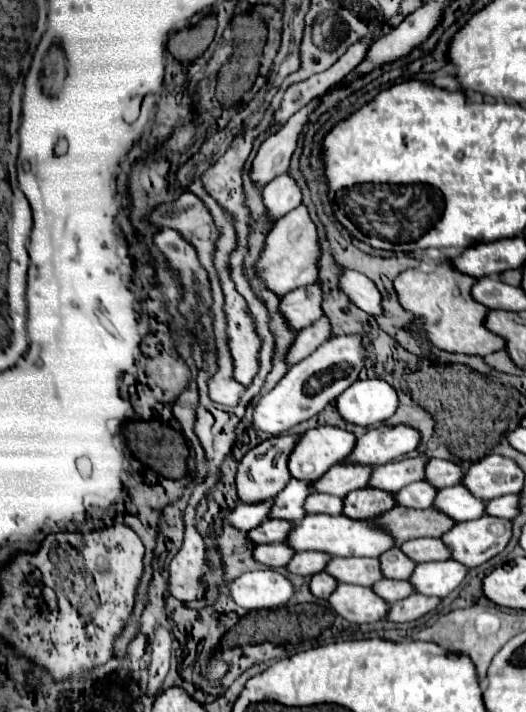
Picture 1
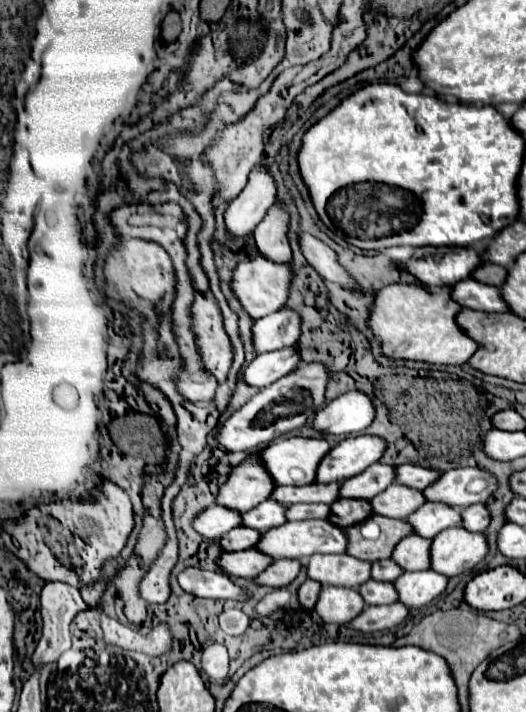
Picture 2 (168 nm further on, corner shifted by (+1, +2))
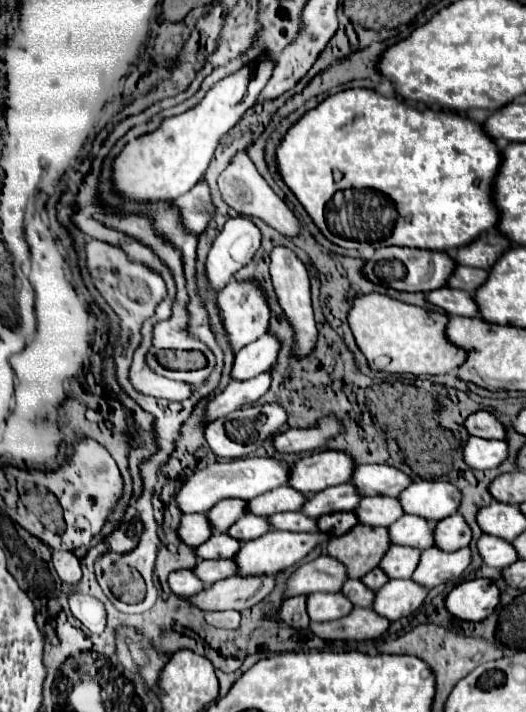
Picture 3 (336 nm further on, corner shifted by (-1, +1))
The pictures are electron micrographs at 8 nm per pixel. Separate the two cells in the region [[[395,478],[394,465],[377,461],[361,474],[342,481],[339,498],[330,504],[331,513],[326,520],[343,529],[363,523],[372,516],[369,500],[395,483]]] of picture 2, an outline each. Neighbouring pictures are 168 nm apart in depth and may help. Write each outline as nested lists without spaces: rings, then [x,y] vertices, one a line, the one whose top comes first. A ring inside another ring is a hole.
[[[377,461],[361,474],[342,481],[339,497],[369,501],[395,483],[395,478],[394,465],[385,465]]]
[[[339,497],[333,504],[330,504],[330,510],[331,513],[326,520],[335,524],[335,526],[343,527],[343,529],[363,523],[372,516],[368,500]]]

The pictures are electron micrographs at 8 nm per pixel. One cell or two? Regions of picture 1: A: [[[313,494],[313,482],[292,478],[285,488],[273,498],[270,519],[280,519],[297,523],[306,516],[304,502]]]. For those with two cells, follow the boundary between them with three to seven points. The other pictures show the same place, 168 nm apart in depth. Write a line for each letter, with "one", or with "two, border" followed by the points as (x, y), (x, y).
A: one

